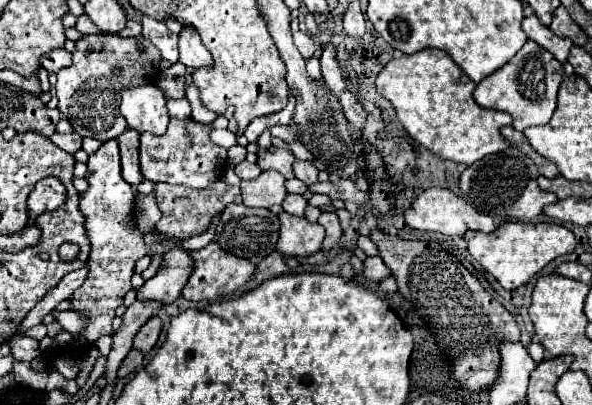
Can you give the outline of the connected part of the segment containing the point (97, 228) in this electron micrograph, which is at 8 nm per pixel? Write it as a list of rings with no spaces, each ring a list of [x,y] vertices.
[[[115,139],[105,141],[97,153],[93,153],[87,161],[87,175],[89,187],[81,193],[79,209],[85,215],[85,229],[89,231],[91,241],[91,255],[85,263],[89,273],[85,283],[69,297],[71,311],[85,315],[89,321],[81,335],[65,347],[65,353],[73,353],[79,357],[91,345],[103,337],[111,335],[111,321],[115,317],[115,309],[123,303],[123,295],[131,289],[131,277],[137,259],[145,255],[145,243],[137,227],[133,227],[133,197],[135,189],[123,181],[121,177],[121,163],[119,163],[119,145]]]

